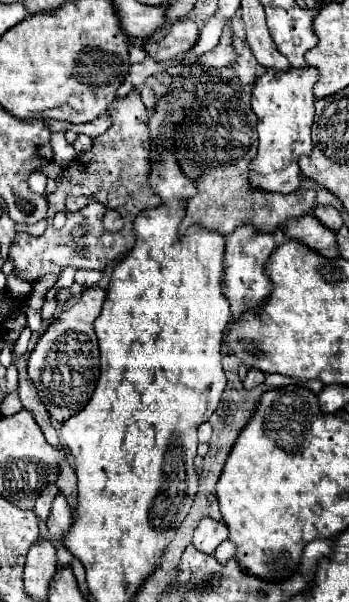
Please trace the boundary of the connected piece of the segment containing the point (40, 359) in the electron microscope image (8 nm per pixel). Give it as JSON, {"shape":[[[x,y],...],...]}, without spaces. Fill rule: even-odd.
{"shape":[[[90,287],[82,293],[82,297],[64,309],[58,319],[50,323],[46,333],[36,343],[34,351],[28,359],[28,375],[38,389],[42,403],[46,405],[52,419],[58,423],[70,419],[78,413],[92,397],[98,375],[100,375],[100,361],[98,361],[98,339],[94,333],[94,319],[100,315],[106,291],[100,287]]]}

